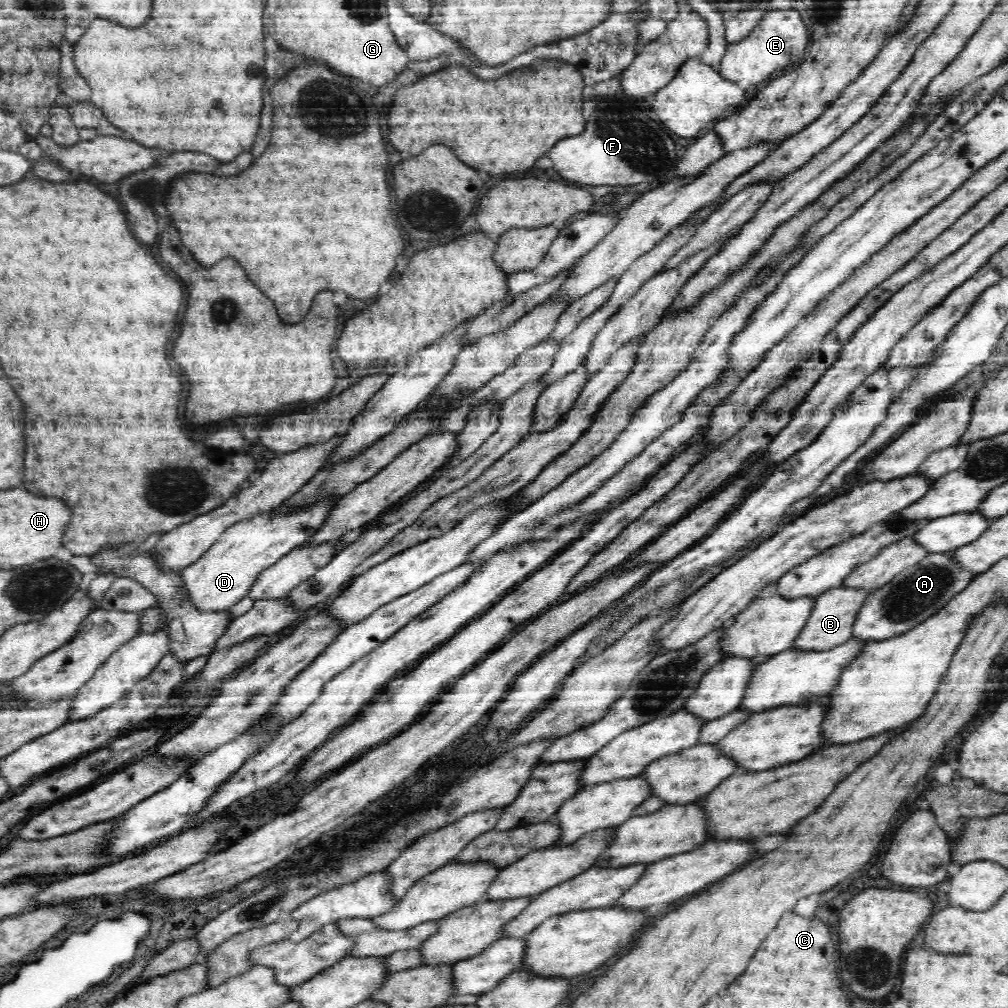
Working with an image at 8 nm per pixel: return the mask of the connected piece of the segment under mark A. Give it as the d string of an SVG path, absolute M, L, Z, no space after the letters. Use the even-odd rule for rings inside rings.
M948 553L928 554L918 564L909 566L890 582L883 584L882 588L867 594L855 617L853 637L864 642L880 641L908 632L939 612L975 576L976 573L960 567Z

